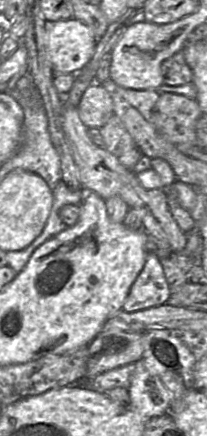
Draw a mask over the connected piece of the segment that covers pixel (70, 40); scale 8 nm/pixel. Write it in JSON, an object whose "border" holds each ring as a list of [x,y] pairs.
{"border":[[[73,17],[48,23],[47,53],[54,72],[78,74],[92,58],[96,44],[91,28]]]}

